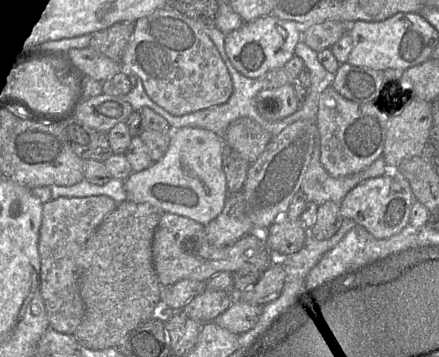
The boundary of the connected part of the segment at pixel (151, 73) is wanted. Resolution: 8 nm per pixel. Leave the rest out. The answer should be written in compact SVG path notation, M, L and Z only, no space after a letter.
M158 9L136 20L121 63L140 78L151 100L173 115L223 104L233 92L230 73L206 33L206 24L174 9Z

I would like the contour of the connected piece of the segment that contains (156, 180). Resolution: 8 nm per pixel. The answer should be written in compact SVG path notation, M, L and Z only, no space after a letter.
M171 127L168 135L170 144L166 154L149 168L132 172L124 181L127 199L136 203L148 203L164 212L178 214L206 225L222 212L229 195L222 167L223 138L199 127Z

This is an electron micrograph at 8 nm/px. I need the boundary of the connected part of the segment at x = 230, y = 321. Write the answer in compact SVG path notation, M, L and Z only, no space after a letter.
M237 295L229 308L219 315L215 322L228 331L239 335L247 332L256 324L262 307L249 304Z

